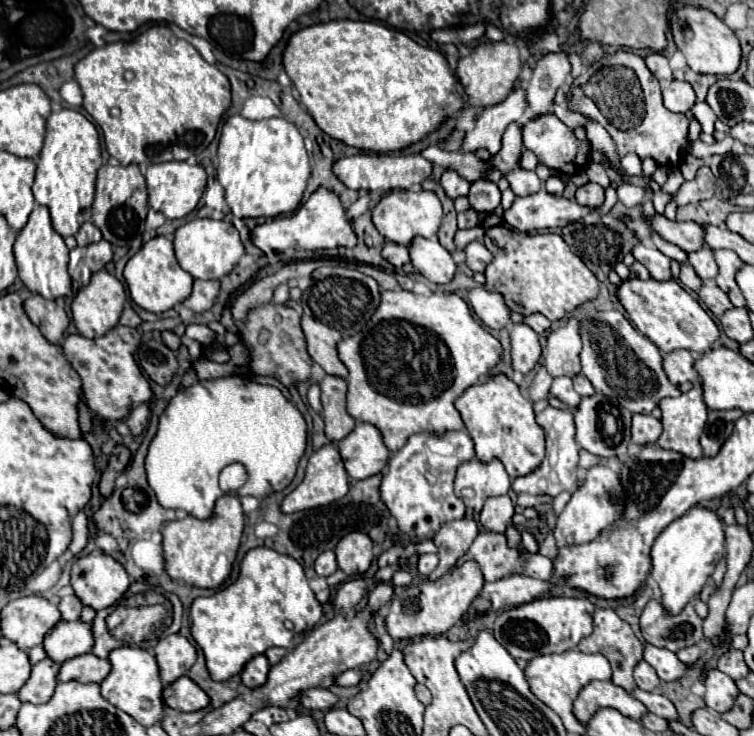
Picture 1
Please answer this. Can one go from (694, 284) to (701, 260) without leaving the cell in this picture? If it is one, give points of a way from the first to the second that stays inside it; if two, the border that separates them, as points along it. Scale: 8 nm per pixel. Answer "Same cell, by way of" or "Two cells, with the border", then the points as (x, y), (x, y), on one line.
Two cells, with the border (687, 262), (690, 263), (690, 265), (693, 267), (693, 270), (695, 270), (695, 272), (697, 273), (697, 276), (699, 276), (699, 278), (703, 282)

